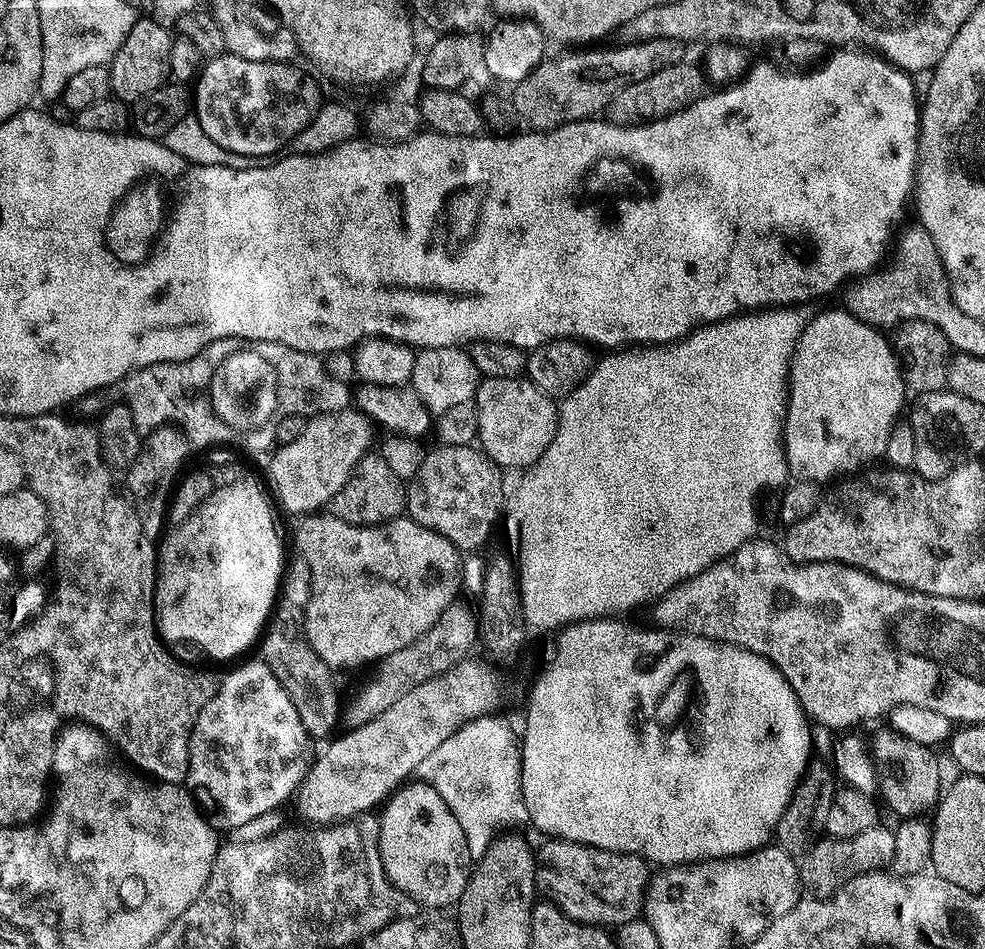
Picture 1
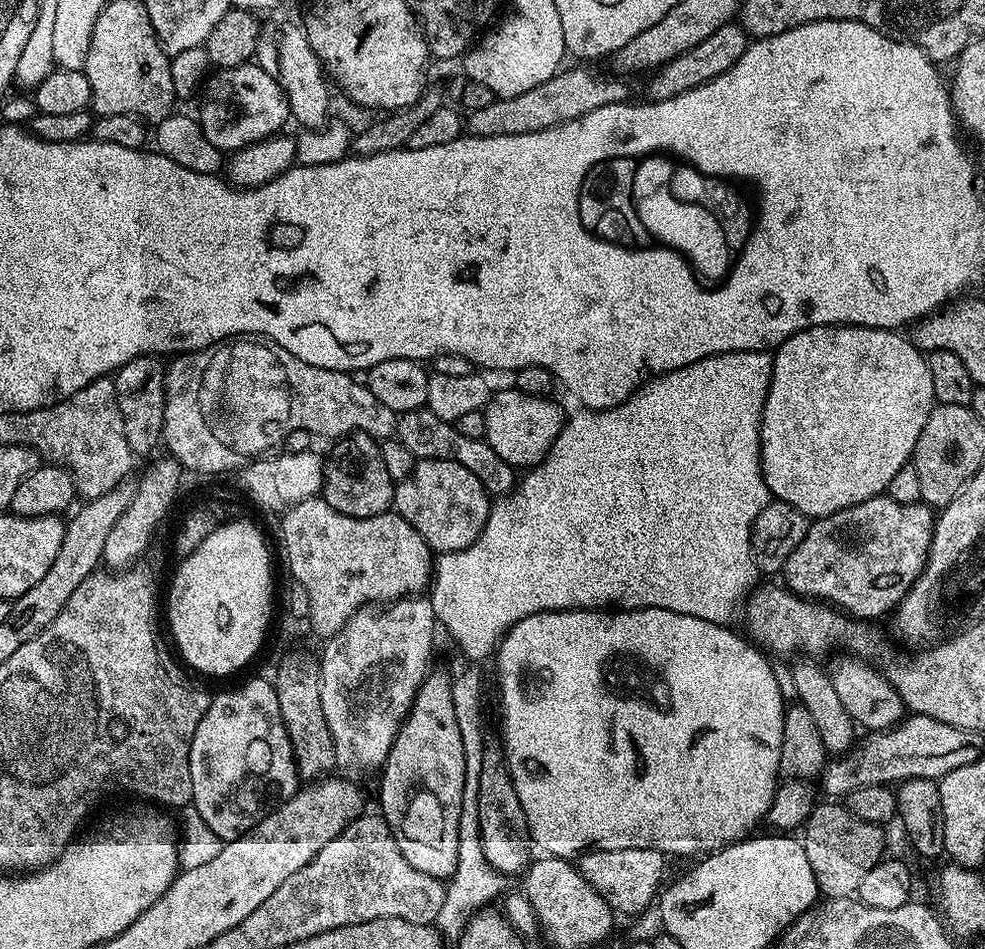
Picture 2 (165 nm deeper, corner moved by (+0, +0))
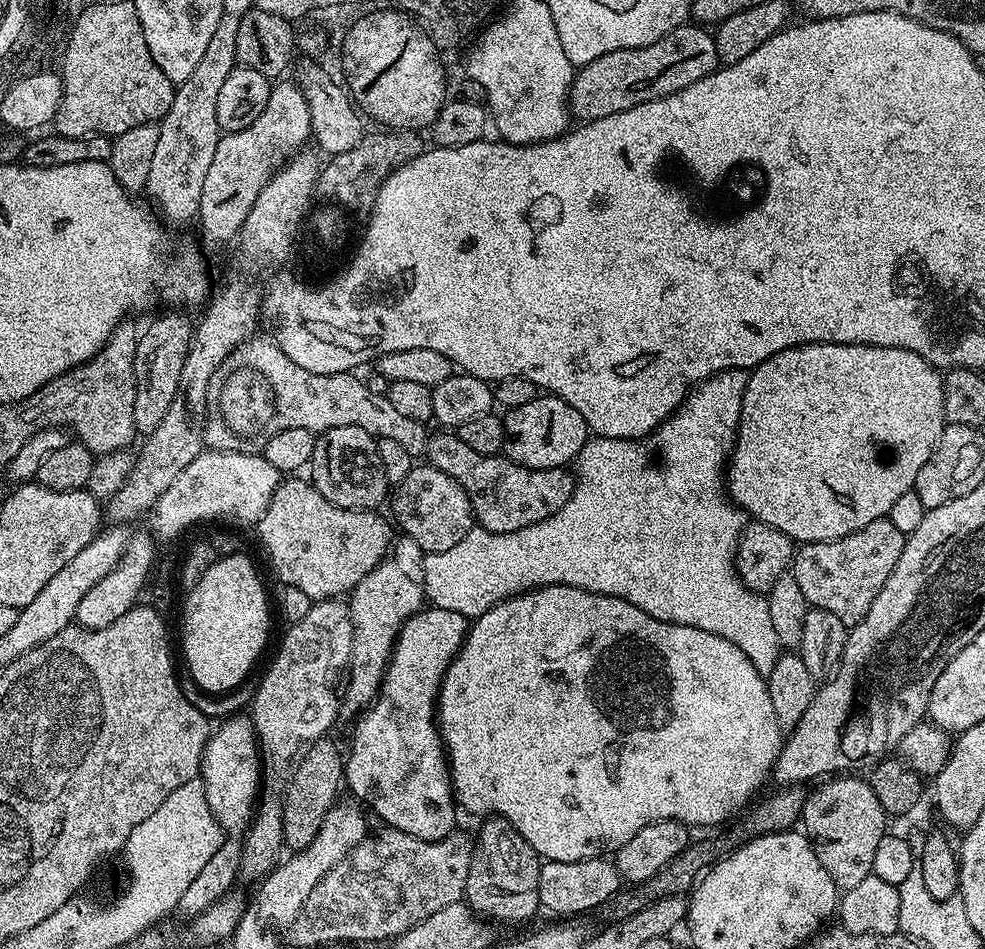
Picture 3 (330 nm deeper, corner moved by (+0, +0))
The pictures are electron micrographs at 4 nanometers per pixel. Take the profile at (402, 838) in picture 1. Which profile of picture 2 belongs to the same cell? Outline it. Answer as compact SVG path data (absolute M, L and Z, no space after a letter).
M428 672L379 773L381 776L378 812L390 826L398 842L398 850L402 850L402 858L406 858L406 862L410 862L414 870L422 870L422 874L430 874L443 881L452 877L458 866L460 815L466 778L466 754L462 750L460 723L458 718L454 718L452 681L453 677L447 676L444 672Z

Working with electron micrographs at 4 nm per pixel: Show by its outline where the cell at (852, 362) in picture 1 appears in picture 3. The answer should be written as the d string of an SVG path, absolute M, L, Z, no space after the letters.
M798 344L795 348L782 350L748 372L736 444L726 465L727 495L753 521L774 526L774 530L782 530L782 534L786 534L797 545L846 538L846 534L854 534L854 530L862 530L862 526L870 526L870 522L885 519L895 500L915 489L918 470L926 466L926 458L930 458L942 434L946 423L942 406L943 389L941 373L921 356L905 348L869 344Z

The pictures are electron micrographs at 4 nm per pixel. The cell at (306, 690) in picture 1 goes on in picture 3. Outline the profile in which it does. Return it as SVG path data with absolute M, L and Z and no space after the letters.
M325 738L317 740L315 744L311 745L299 757L289 779L288 787L284 794L284 843L292 852L301 852L306 846L310 846L310 842L314 842L314 838L318 835L318 830L322 830L322 822L326 818L326 814L332 808L332 805L337 803L338 797L341 795L339 792L340 788L342 792L345 757L330 741L331 739Z

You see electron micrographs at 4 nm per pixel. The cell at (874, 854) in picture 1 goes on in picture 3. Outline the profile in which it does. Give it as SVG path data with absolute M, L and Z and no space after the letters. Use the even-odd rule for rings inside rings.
M836 774L817 783L813 792L804 797L802 831L812 843L818 862L822 862L826 874L837 889L847 890L858 886L862 878L873 875L878 864L880 843L886 834L886 814L867 779L856 774ZM804 824L804 825L803 825Z

